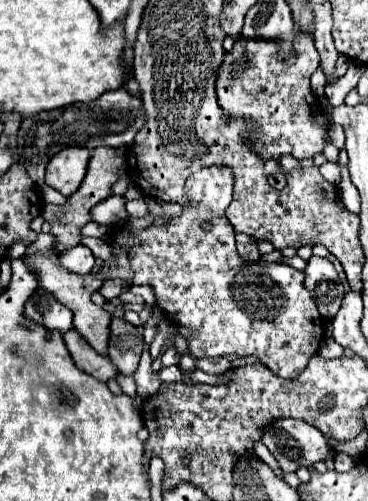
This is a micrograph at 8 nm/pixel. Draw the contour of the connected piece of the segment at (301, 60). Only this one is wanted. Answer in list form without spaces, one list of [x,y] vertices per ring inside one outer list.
[[[296,28],[296,42],[294,42],[292,56],[282,62],[282,60],[278,60],[276,52],[278,52],[278,46],[270,40],[246,40],[246,38],[236,40],[232,52],[226,52],[220,72],[218,72],[218,80],[216,80],[218,102],[230,116],[246,116],[254,122],[254,126],[256,126],[254,150],[262,158],[266,158],[266,160],[272,156],[280,158],[282,154],[292,154],[298,160],[312,158],[314,154],[322,152],[324,136],[326,136],[322,110],[310,88],[310,76],[316,72],[320,56],[314,48],[312,36],[300,32],[300,28]]]

